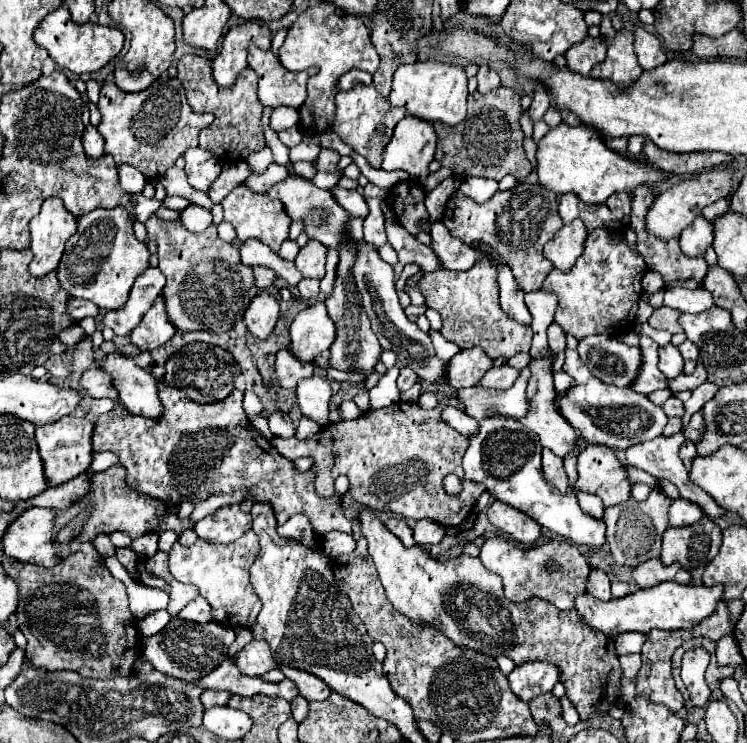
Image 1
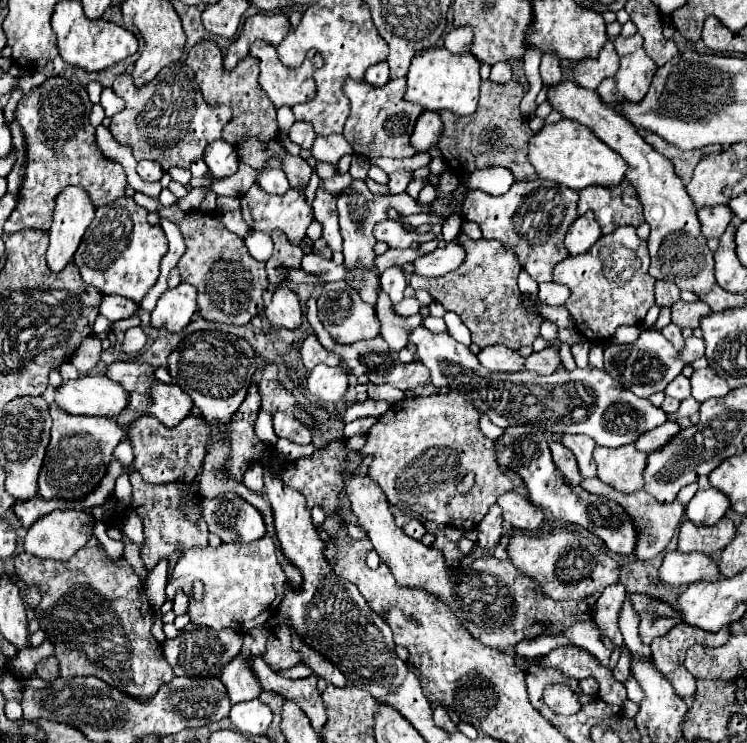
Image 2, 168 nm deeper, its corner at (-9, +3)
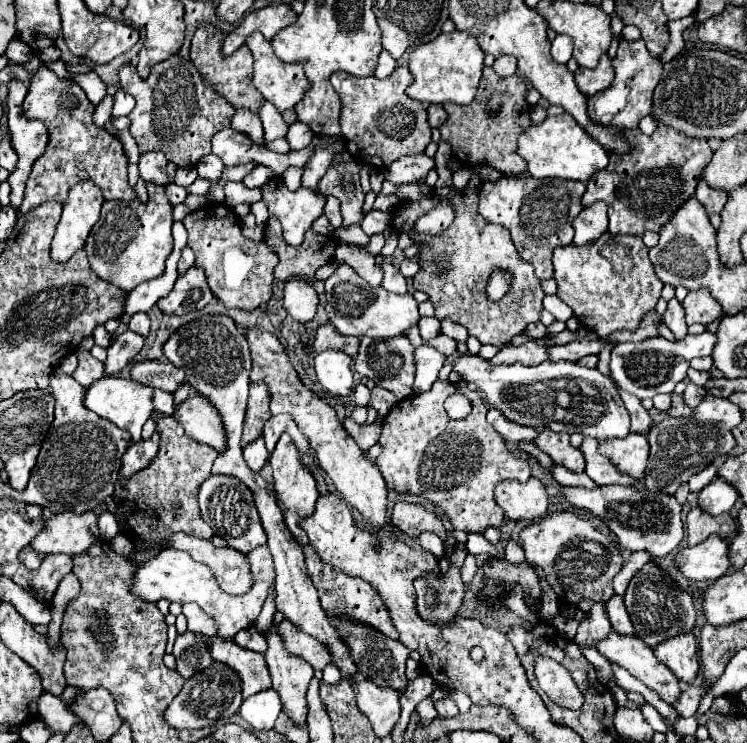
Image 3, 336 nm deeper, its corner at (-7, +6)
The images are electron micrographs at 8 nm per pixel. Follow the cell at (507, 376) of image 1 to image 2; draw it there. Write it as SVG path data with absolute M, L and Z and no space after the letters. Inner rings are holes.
M543 349L539 353L531 353L525 359L525 369L527 371L535 371L537 375L551 375L553 371L557 371L559 365L561 365L559 353L551 351L551 349Z

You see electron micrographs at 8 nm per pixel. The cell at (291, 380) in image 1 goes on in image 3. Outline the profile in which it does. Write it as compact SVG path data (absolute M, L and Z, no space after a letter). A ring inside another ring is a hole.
M327 322L327 324L323 324L323 326L317 330L313 348L315 348L315 352L329 350L329 348L345 350L345 352L351 354L351 358L355 358L355 356L357 356L357 350L359 350L359 338L343 336L343 334L339 334L339 332Z

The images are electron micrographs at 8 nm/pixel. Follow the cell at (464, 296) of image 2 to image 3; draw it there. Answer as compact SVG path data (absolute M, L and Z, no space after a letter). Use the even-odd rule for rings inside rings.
M479 186L453 190L447 198L453 204L455 220L439 236L415 232L417 218L427 214L433 206L437 206L439 202L437 194L427 194L427 196L421 196L419 200L407 202L407 206L399 204L395 208L395 218L391 222L393 228L397 232L407 232L411 240L419 246L417 258L421 268L413 276L413 286L415 290L429 294L429 300L435 306L435 318L439 320L449 318L455 324L465 326L467 332L475 336L481 344L505 346L505 342L509 342L513 336L523 334L527 324L539 322L541 310L543 310L541 300L545 292L541 288L539 278L535 276L533 266L529 262L523 262L515 252L509 230L501 224L487 222L477 212ZM495 268L509 270L515 276L515 284L511 292L505 294L501 302L489 302L489 298L485 298L485 282L489 280L489 274Z

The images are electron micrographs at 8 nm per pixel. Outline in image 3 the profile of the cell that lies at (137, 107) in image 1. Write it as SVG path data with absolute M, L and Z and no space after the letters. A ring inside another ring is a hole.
M179 54L153 66L149 78L141 78L133 64L121 66L119 78L121 88L137 100L135 110L129 114L129 132L137 140L141 154L161 150L175 166L195 166L211 152L213 134L231 126L235 108L205 84L191 60L185 60Z

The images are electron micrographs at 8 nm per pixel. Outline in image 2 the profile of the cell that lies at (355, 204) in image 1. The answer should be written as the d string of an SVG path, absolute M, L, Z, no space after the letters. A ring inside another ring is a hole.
M337 175L337 177L333 177L333 179L323 179L323 181L321 181L323 189L331 191L333 195L339 195L339 191L343 193L343 191L347 189L347 185L351 187L351 183L353 183L353 177L351 177L351 175Z

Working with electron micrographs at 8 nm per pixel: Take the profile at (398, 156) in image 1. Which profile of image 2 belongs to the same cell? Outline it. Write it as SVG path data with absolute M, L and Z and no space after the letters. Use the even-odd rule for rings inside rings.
M423 111L415 123L409 143L417 153L429 153L429 149L437 145L441 131L443 131L443 123L441 123L439 113Z

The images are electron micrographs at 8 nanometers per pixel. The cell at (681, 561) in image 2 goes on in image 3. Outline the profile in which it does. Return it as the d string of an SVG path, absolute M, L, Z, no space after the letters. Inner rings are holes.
M713 534L705 542L681 550L675 556L675 562L689 580L715 582L717 578L725 576L727 570L731 568L727 554L729 554L729 542Z

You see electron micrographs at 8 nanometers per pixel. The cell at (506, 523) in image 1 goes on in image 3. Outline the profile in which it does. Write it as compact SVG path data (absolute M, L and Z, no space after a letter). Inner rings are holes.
M529 478L527 482L509 480L495 488L495 502L511 520L535 520L545 516L549 496L537 478Z

